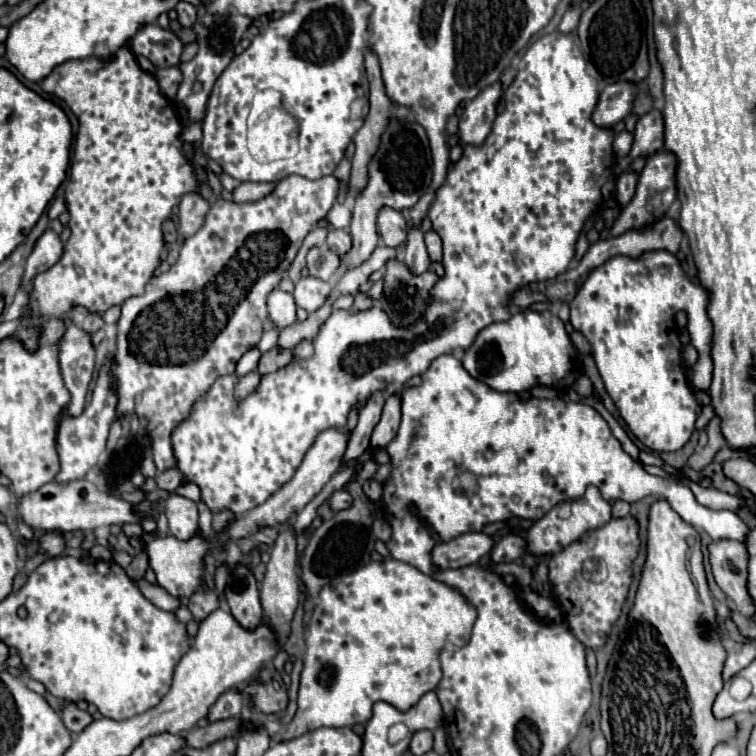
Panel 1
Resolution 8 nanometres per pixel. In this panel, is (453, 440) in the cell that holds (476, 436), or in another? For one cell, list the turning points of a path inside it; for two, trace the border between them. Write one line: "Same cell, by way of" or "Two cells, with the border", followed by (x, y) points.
Same cell, by way of (480, 443)

